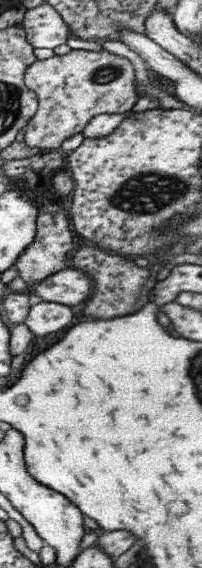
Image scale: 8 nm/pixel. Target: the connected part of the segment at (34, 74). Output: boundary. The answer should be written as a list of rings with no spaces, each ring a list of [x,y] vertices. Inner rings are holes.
[[[72,49],[64,55],[56,55],[35,60],[23,74],[25,87],[35,93],[37,98],[36,112],[24,125],[24,144],[27,147],[39,148],[41,152],[59,150],[63,139],[79,133],[85,124],[97,114],[122,114],[133,107],[135,102],[135,82],[133,65],[125,57],[106,50],[88,51]]]

